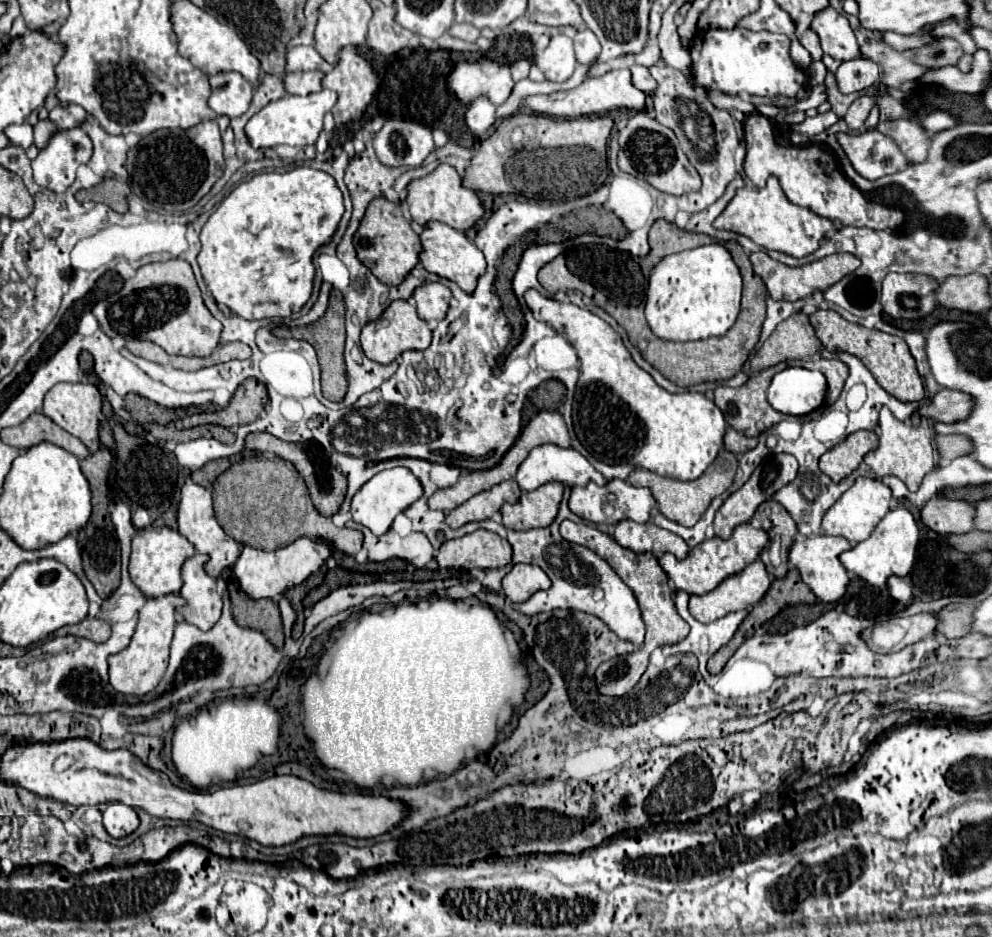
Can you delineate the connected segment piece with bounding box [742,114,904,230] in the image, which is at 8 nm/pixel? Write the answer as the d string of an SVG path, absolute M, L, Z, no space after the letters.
M750 114L746 116L744 124L744 140L746 140L746 158L744 158L744 172L746 176L756 184L766 184L768 176L776 176L786 198L796 204L812 210L814 214L828 218L832 222L840 222L842 226L868 226L874 230L886 230L896 228L904 222L904 214L894 208L886 208L880 204L874 204L862 196L846 176L842 176L842 170L834 158L824 146L810 144L810 146L780 146L774 140L772 124L762 114Z

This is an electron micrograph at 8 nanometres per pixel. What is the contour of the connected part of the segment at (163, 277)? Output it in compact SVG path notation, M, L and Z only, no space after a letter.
M184 260L154 262L138 268L136 276L126 280L120 292L100 300L92 308L92 314L96 316L106 336L150 340L164 348L168 354L210 356L220 344L222 324L218 322L218 328L212 326L216 324L216 318L206 308L194 272Z

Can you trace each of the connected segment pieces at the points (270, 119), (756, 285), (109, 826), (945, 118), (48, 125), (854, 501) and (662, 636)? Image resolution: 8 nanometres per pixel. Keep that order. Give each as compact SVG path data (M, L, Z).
M322 90L316 94L308 94L308 96L292 96L286 94L284 98L266 104L258 114L254 114L244 132L250 140L250 146L260 150L260 148L274 148L280 144L290 144L290 146L308 146L314 144L318 134L322 132L322 122L324 122L324 114L328 110L332 110L332 106L336 104L336 96L330 90Z
M732 242L732 258L734 258L736 266L740 268L740 274L744 280L744 292L742 292L742 310L738 314L738 320L734 322L730 332L726 332L726 336L710 338L710 340L696 340L690 344L674 344L674 342L658 340L658 338L650 340L652 332L650 332L650 326L646 324L644 312L638 312L638 308L634 308L632 302L630 302L630 312L618 312L618 308L614 308L614 300L610 300L610 304L604 304L604 310L620 326L624 326L630 342L640 350L642 358L648 364L652 364L656 370L660 370L664 378L668 378L672 384L676 384L680 388L690 388L690 386L696 386L702 382L718 382L718 380L732 378L734 374L738 374L742 370L744 362L748 360L748 354L752 352L752 348L756 346L756 342L760 338L760 328L766 318L766 286L760 280L760 276L752 270L748 256L744 254L744 250L738 242Z
M112 802L104 810L104 828L112 838L122 838L132 834L138 828L140 820L134 808L122 804L122 802Z
M936 110L932 114L928 114L924 120L922 120L922 128L932 136L932 134L938 134L942 130L948 130L948 128L954 128L958 122L948 112L944 110Z
M40 120L36 126L34 126L34 142L38 148L44 148L46 146L46 140L58 130L56 124L52 124L50 120Z
M856 478L856 482L826 510L822 528L828 536L844 536L848 542L858 544L870 536L882 516L890 510L890 488L876 478Z
M564 520L560 524L560 534L564 540L568 542L574 542L574 544L582 544L590 550L594 550L600 558L604 558L612 570L622 578L622 582L626 586L632 588L636 600L638 600L638 606L640 606L640 612L642 612L642 620L646 624L646 640L644 640L644 650L650 654L654 648L660 648L664 644L676 644L680 640L684 640L688 636L688 624L678 616L676 612L676 606L674 606L674 600L672 600L672 590L668 586L668 576L666 572L660 568L658 564L658 558L652 554L652 552L632 552L620 544L616 544L616 540L596 528L588 528L586 524L576 524L572 520Z

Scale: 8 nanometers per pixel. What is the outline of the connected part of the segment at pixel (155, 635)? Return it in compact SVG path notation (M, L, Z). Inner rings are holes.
M178 594L150 598L140 612L138 626L136 626L136 632L134 632L128 648L124 648L122 652L118 652L114 656L108 656L110 686L116 692L144 696L158 686L158 682L162 680L166 666L168 666L168 648L170 648L172 632L176 626L176 616L174 616L176 602L178 602Z

